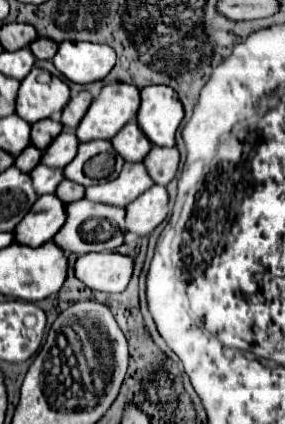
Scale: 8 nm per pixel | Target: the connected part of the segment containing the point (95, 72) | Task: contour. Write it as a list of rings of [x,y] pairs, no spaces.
[[[62,41],[58,53],[54,55],[54,67],[72,83],[92,83],[104,79],[114,63],[116,55],[110,45],[98,45],[98,43],[72,43]]]

